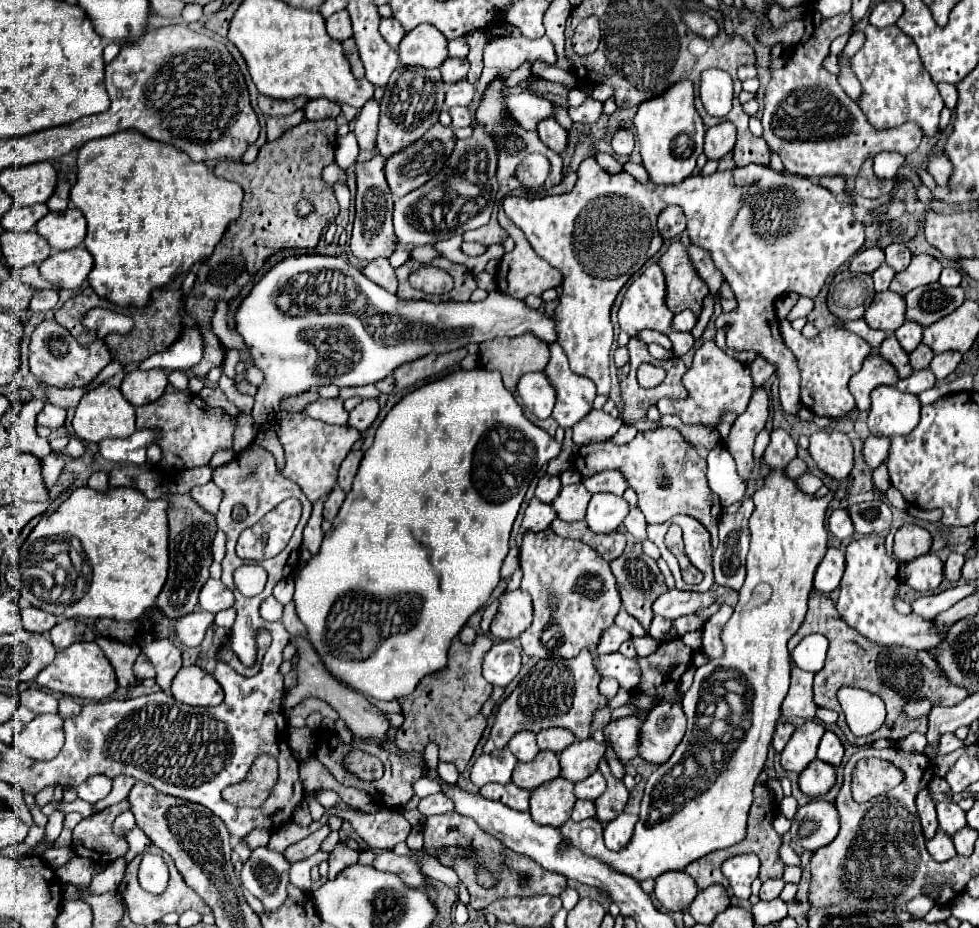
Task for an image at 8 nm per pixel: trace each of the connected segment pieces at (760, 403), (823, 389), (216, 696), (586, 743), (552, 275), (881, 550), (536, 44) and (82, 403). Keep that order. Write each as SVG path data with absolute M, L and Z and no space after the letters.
M755 388L747 410L737 416L729 436L721 440L725 450L729 450L731 456L735 458L737 470L743 480L747 480L747 474L753 468L755 436L765 428L767 416L769 416L769 396L765 388Z
M781 320L779 328L781 328L785 346L797 358L797 368L801 372L801 384L799 384L801 404L805 408L809 408L813 414L829 416L829 418L845 416L847 412L851 412L855 408L855 400L847 388L847 382L861 368L863 360L871 354L869 344L865 340L857 338L857 334L853 334L853 332L843 330L843 328L833 328L833 326L821 330L811 340L803 338L801 332L793 330L789 320Z
M187 666L177 672L171 684L173 698L189 706L217 706L223 702L219 682L199 666Z
M593 738L573 742L559 754L561 776L571 782L585 780L597 770L597 764L603 758L603 754L605 754L605 746L595 742Z
M499 205L499 224L507 230L507 234L515 240L515 248L511 252L505 252L501 262L499 262L499 270L495 274L495 280L497 280L497 288L505 294L513 294L515 298L525 298L529 294L535 294L535 296L541 296L543 290L547 288L557 288L561 286L563 282L563 276L557 268L553 268L549 262L545 262L541 256L535 254L535 250L529 246L525 234L507 216L505 216L502 205Z
M877 534L857 536L849 542L845 552L845 574L839 586L837 610L843 614L843 620L855 628L865 638L883 644L883 646L907 646L915 650L935 652L941 642L947 638L949 626L935 626L933 620L919 618L917 614L903 616L895 610L895 592L899 586L897 580L899 568L897 562L885 550L885 538Z
M523 36L495 38L495 40L489 40L483 52L483 64L487 68L501 68L505 72L517 70L523 62L533 64L537 60L549 66L555 64L555 50L547 36L537 40L529 40Z
M101 384L99 388L83 394L75 408L73 416L73 430L85 442L101 442L103 438L127 438L135 428L135 408L123 398L119 388Z

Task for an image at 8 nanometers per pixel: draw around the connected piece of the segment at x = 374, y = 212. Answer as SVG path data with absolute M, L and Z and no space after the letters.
M379 154L373 156L369 162L355 166L355 176L357 176L355 208L357 208L357 214L355 214L349 246L351 246L351 252L355 258L367 260L367 262L371 262L373 258L389 258L395 252L395 244L397 244L393 224L391 224L393 198L391 198L391 190L385 182L383 166L385 166L385 158L381 158Z

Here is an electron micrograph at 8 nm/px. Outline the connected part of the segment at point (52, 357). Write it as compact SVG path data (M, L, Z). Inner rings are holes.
M45 320L37 326L37 330L31 336L31 346L29 346L29 368L31 372L45 384L51 384L55 388L83 388L91 380L97 378L97 374L113 360L111 348L103 340L105 336L99 334L95 342L81 346L69 330L65 330L61 324L55 320Z

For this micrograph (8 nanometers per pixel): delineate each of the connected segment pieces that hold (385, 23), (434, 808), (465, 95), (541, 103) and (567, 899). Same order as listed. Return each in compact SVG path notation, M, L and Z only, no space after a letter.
M383 18L381 24L379 24L379 32L381 32L381 36L387 40L387 44L391 48L397 48L399 42L401 42L401 38L405 36L403 26L395 18Z
M433 794L433 796L423 798L417 808L419 808L419 812L423 816L427 816L427 814L445 814L445 812L451 812L451 810L455 810L455 804L445 794Z
M459 80L455 84L449 86L447 96L445 96L445 104L451 106L467 106L475 96L475 86L467 80Z
M527 90L519 92L519 94L509 94L503 100L503 104L505 104L509 118L513 118L525 130L535 130L535 126L537 126L537 122L541 122L541 118L553 116L551 102L543 96L535 96Z
M565 888L565 890L561 892L561 896L559 896L559 898L563 900L563 908L565 908L565 910L571 910L571 908L577 904L579 894L577 894L577 890L575 890L575 888Z

